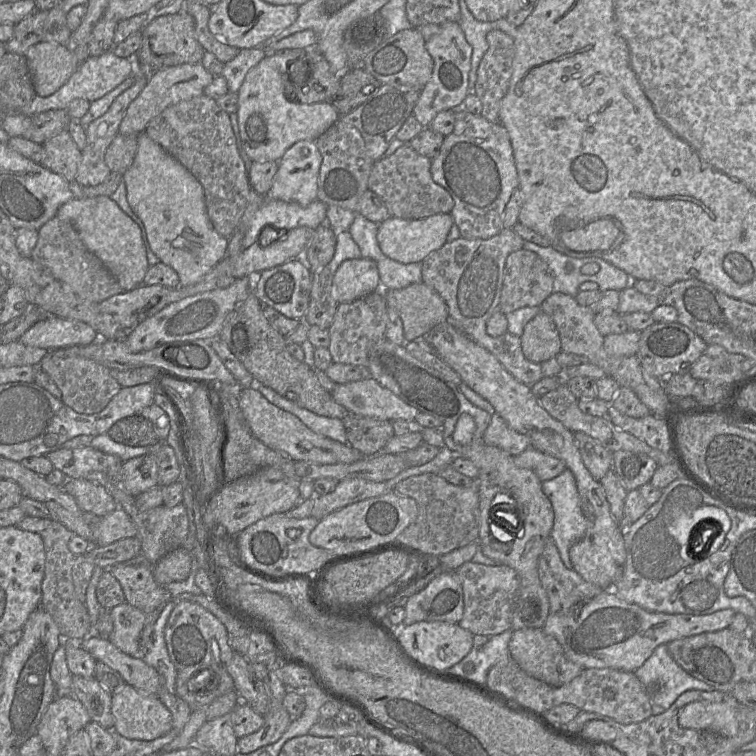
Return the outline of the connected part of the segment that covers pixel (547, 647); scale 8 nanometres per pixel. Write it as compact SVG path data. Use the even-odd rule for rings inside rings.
M523 628L514 630L509 642L510 657L530 676L551 686L560 687L583 670L582 667L570 661L560 645L552 636L547 635L543 628Z

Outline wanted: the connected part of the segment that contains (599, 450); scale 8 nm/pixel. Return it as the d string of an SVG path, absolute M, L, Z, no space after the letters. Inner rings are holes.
M574 433L582 461L591 475L600 481L612 469L612 453L585 433Z

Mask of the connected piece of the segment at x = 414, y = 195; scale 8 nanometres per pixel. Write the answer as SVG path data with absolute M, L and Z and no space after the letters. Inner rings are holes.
M404 143L389 156L375 161L368 179L368 188L385 203L390 216L400 219L422 219L438 213L450 213L454 206L450 193L433 181L431 159Z

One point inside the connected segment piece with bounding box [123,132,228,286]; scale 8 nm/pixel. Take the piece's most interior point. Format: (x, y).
(169, 200)

